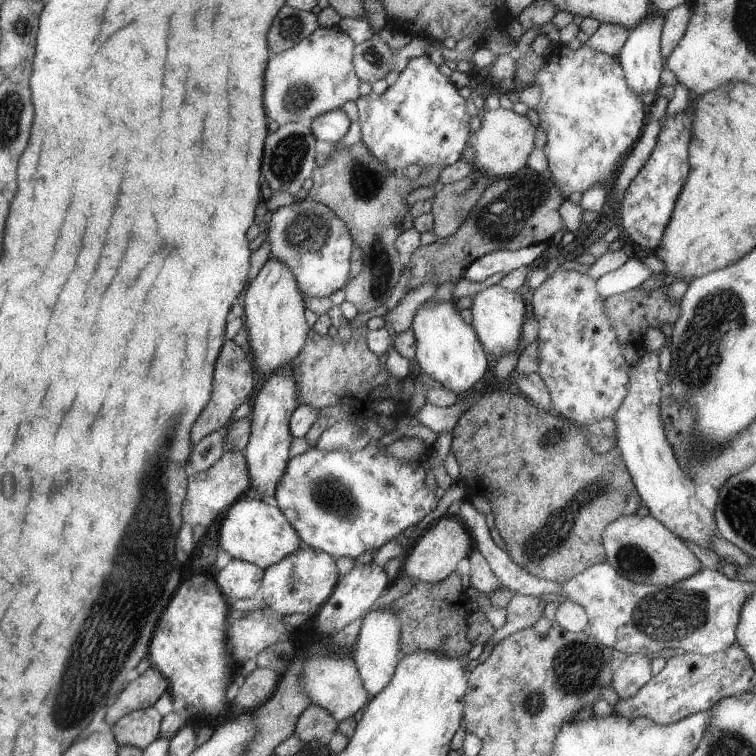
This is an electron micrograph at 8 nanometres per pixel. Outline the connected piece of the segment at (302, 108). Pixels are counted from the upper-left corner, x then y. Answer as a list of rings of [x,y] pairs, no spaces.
[[[319,27],[297,47],[270,56],[270,68],[266,68],[266,112],[270,112],[270,120],[276,120],[278,124],[314,120],[326,112],[343,110],[346,102],[358,101],[360,80],[352,66],[354,46],[356,46],[354,40],[339,27]]]

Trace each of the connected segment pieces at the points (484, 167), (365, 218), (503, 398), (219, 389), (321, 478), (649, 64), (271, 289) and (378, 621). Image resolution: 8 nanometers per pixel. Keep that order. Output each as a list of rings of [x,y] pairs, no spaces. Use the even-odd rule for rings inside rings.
[[[499,107],[497,110],[481,111],[482,126],[474,134],[474,141],[471,142],[474,150],[474,159],[472,166],[474,170],[480,170],[488,174],[493,180],[510,178],[526,166],[526,160],[530,152],[534,150],[534,139],[536,126],[525,116],[516,114],[514,110],[506,110]]]
[[[360,141],[349,147],[334,144],[327,163],[318,167],[308,184],[307,198],[324,204],[333,210],[349,228],[356,248],[364,254],[364,268],[346,284],[346,301],[358,309],[358,314],[367,313],[384,305],[398,284],[405,269],[405,258],[397,249],[396,234],[400,238],[400,222],[406,216],[410,192],[420,187],[429,187],[438,181],[442,166],[422,168],[415,180],[406,178],[401,173],[394,173],[389,166],[377,160],[369,149]],[[398,218],[398,230],[396,230]]]
[[[495,390],[481,394],[476,402],[470,405],[470,408],[461,416],[461,420],[452,434],[453,440],[450,452],[454,452],[458,462],[460,462],[458,480],[465,486],[470,495],[484,496],[489,501],[492,514],[494,514],[496,530],[506,543],[505,552],[510,556],[511,560],[514,560],[528,574],[532,574],[536,578],[554,583],[566,583],[568,580],[574,579],[574,576],[581,575],[582,572],[586,571],[586,568],[591,568],[599,563],[606,563],[607,557],[602,545],[602,534],[604,534],[606,526],[612,524],[614,520],[636,514],[638,509],[644,505],[640,494],[637,492],[632,474],[629,473],[628,466],[616,447],[602,454],[595,453],[588,444],[588,434],[585,433],[584,428],[580,427],[576,422],[568,420],[568,418],[562,418],[560,414],[556,414],[552,410],[541,410],[540,407],[534,405],[532,401],[520,393],[515,394]]]
[[[226,340],[225,347],[221,349],[220,358],[217,360],[216,371],[213,373],[213,390],[210,402],[200,413],[200,416],[194,422],[194,445],[198,444],[204,436],[208,436],[212,432],[222,428],[232,419],[232,413],[236,411],[240,404],[248,402],[248,398],[254,392],[254,366],[250,364],[246,352],[234,342],[234,340]]]
[[[371,440],[370,444],[358,452],[332,450],[322,452],[312,447],[304,454],[290,460],[284,478],[274,494],[278,509],[288,518],[290,525],[300,534],[303,546],[322,550],[334,560],[342,556],[358,558],[362,552],[373,552],[386,542],[400,536],[406,528],[416,526],[438,506],[440,498],[426,486],[425,464],[414,466],[411,460],[400,460],[386,456],[386,446]]]
[[[654,7],[654,16],[650,16],[642,24],[638,24],[638,28],[634,28],[629,32],[628,39],[618,55],[618,61],[621,62],[621,68],[625,72],[625,80],[628,82],[629,88],[633,90],[634,94],[638,94],[642,98],[648,92],[658,92],[662,86],[660,75],[665,70],[665,59],[661,54],[664,16],[666,16],[666,13]]]
[[[269,258],[250,287],[246,288],[241,304],[248,342],[254,352],[254,364],[258,366],[258,376],[262,376],[265,383],[278,370],[284,370],[291,364],[293,359],[301,355],[302,348],[305,348],[312,331],[305,318],[305,296],[290,268],[280,260]]]
[[[392,606],[378,608],[374,612],[367,613],[362,620],[362,628],[350,656],[360,670],[361,680],[366,689],[373,696],[377,696],[381,688],[386,687],[395,674],[398,662],[401,660],[400,652],[400,622],[396,618],[396,610]]]

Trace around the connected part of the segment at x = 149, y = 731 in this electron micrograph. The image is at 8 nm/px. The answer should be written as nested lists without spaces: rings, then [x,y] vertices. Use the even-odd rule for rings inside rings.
[[[154,706],[145,710],[136,710],[120,718],[119,723],[112,726],[112,734],[117,744],[136,746],[144,751],[161,733],[162,716]]]

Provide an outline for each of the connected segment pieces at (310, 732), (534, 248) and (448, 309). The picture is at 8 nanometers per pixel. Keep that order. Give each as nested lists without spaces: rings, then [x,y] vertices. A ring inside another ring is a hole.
[[[311,703],[301,719],[297,721],[294,736],[298,736],[302,744],[310,745],[310,742],[318,743],[318,740],[327,735],[332,736],[338,730],[338,726],[336,718],[328,710]]]
[[[542,242],[516,251],[503,250],[488,253],[466,268],[461,278],[470,282],[484,282],[496,273],[510,273],[516,269],[528,269],[541,254],[548,250],[551,243]]]
[[[430,300],[415,313],[411,323],[416,334],[414,363],[420,372],[443,384],[450,392],[459,396],[468,394],[468,390],[486,374],[488,360],[482,350],[480,338],[472,325],[466,324],[460,316],[456,301]]]

